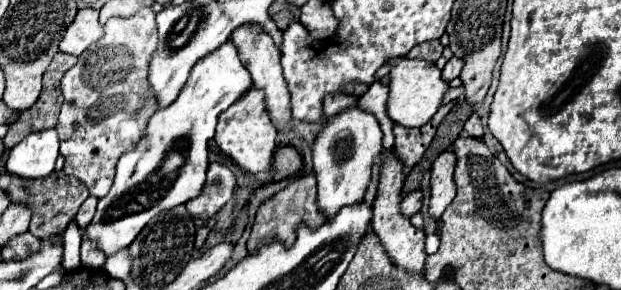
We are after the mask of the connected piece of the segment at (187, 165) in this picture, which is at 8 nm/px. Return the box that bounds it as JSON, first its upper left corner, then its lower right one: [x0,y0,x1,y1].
[84,42,250,256]

